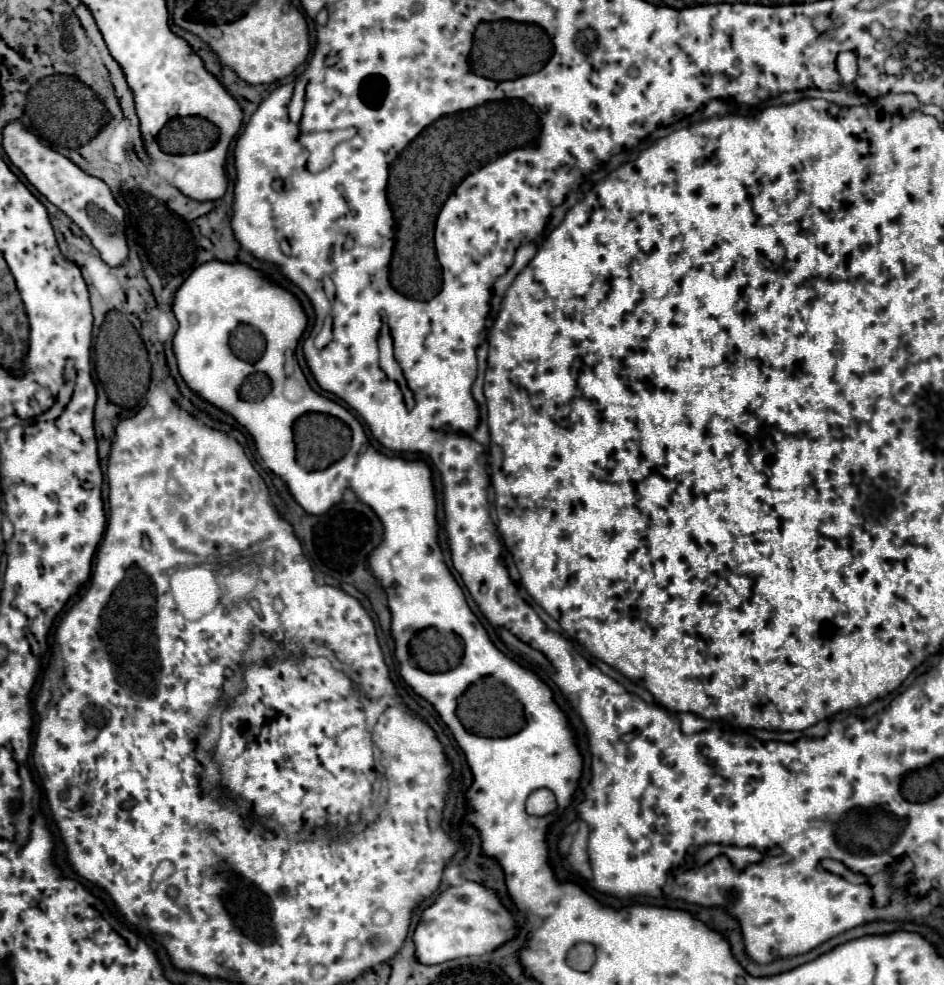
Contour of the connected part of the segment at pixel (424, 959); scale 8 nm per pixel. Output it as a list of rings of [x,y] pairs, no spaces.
[[[466,881],[462,885],[450,885],[420,913],[420,921],[412,935],[414,955],[422,965],[438,965],[464,955],[490,953],[516,933],[514,919],[502,907],[496,893],[480,883]]]

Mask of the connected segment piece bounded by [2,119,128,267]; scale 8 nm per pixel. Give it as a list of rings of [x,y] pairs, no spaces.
[[[20,119],[4,125],[2,147],[14,167],[18,167],[24,177],[60,211],[64,211],[84,233],[90,237],[92,245],[100,251],[102,259],[110,267],[118,267],[128,259],[128,247],[124,237],[124,211],[114,201],[108,185],[92,175],[86,175],[68,157],[60,155],[56,149],[46,145],[38,135],[28,131]]]

